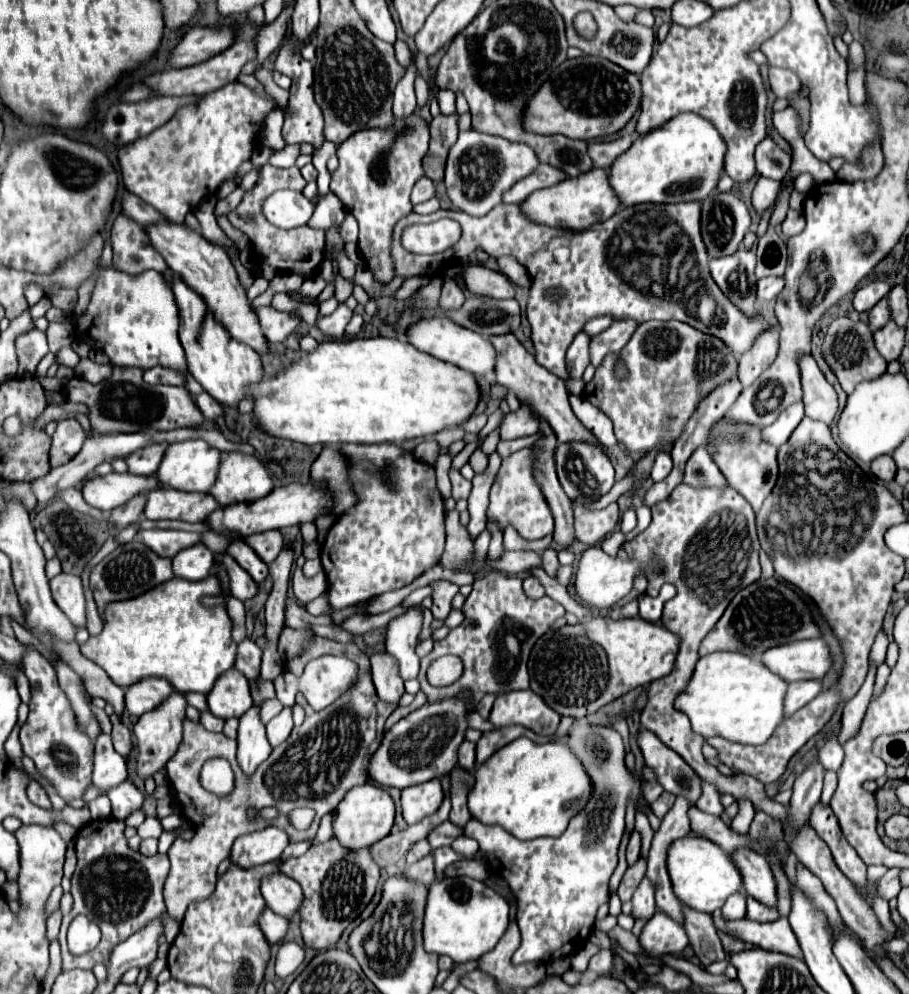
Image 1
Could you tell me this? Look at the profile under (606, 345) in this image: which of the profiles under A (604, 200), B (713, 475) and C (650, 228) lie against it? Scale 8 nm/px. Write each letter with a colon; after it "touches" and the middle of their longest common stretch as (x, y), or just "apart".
A: apart
B: apart
C: touches (627, 319)

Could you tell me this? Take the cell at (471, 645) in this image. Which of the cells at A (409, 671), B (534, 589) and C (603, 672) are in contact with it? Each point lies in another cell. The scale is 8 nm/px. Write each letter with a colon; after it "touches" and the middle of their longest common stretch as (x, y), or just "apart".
A: touches (419, 668)
B: touches (528, 595)
C: touches (529, 656)

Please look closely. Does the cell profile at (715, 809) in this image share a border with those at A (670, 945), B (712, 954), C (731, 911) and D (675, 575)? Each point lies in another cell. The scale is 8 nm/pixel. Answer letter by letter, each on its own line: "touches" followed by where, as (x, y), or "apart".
A: apart
B: apart
C: apart
D: touches (713, 784)

